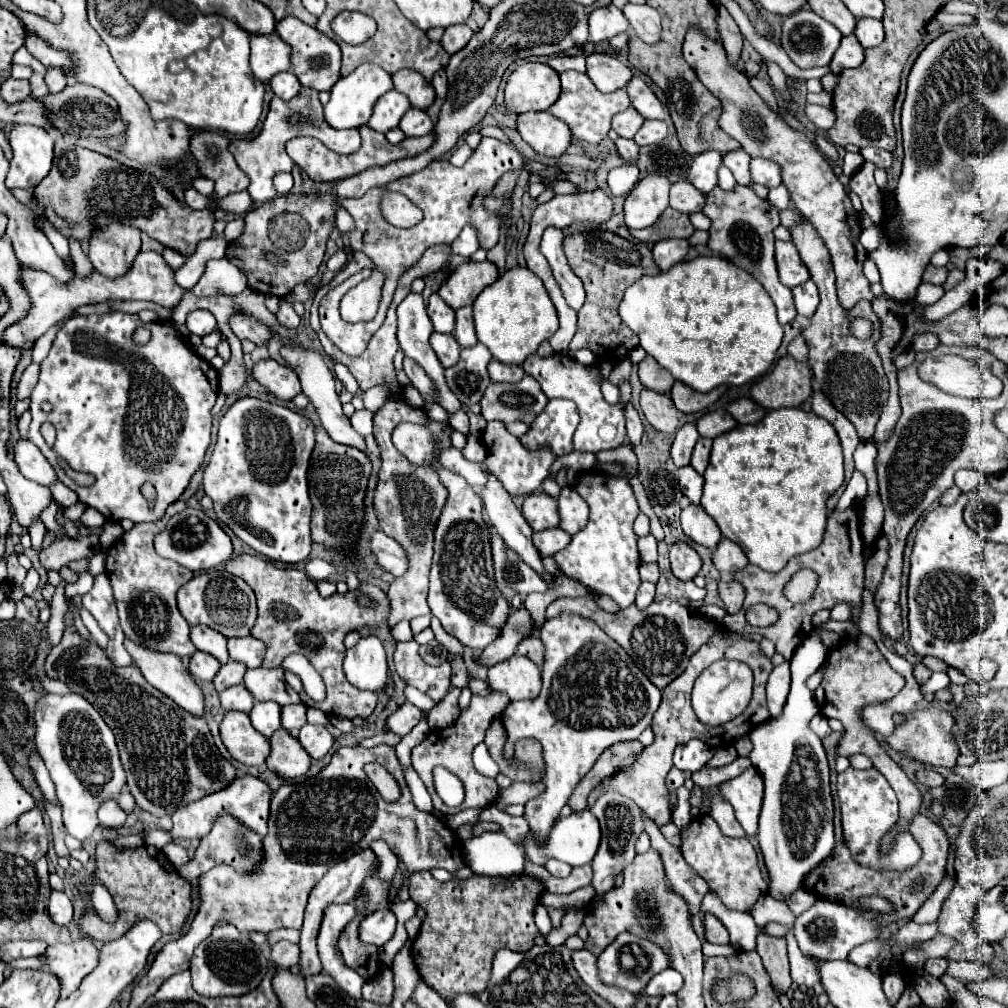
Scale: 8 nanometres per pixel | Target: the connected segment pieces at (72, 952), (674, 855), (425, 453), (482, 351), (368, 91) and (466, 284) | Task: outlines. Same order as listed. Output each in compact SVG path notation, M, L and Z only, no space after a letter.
M74 939L70 945L54 945L42 953L44 965L38 967L40 971L54 973L60 981L60 999L66 999L80 981L94 971L98 965L98 949L92 939Z
M646 821L646 833L652 839L652 847L662 857L666 879L670 881L674 891L678 891L686 899L690 911L698 913L704 893L708 891L706 881L702 881L702 877L698 877L698 873L694 873L694 869L690 865L686 865L686 861L682 859L682 853L664 839L664 835L656 827L656 823Z
M430 421L430 425L400 423L394 429L394 445L416 465L430 465L434 443L440 443L440 451L450 447L452 427L446 423Z
M478 343L474 347L462 349L460 361L454 367L446 369L446 383L462 405L472 405L482 399L486 387L490 385L486 371L490 359L490 351Z
M364 63L356 67L348 77L342 77L332 89L330 89L330 101L324 105L324 121L334 129L352 129L362 127L372 115L372 107L386 91L394 89L392 75L386 73L380 65Z
M468 261L448 275L438 295L456 311L464 305L472 305L474 299L482 293L482 289L492 285L496 279L498 279L498 269L494 263Z

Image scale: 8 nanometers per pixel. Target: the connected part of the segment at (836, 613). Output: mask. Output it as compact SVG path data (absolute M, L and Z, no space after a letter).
M838 603L830 611L830 619L835 621L847 621L851 617L851 606L848 603Z

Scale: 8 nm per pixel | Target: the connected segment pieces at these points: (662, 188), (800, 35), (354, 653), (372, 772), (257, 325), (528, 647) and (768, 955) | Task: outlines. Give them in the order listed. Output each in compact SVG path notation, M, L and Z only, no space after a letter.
M658 173L646 175L642 181L638 181L638 185L630 191L624 203L626 227L628 229L650 227L668 207L668 189L670 189L668 179Z
M796 11L782 25L780 45L800 69L810 69L828 65L840 39L842 33L814 11Z
M364 635L354 647L346 649L344 673L358 689L372 689L378 693L386 689L386 653L376 635Z
M368 763L364 767L364 771L366 771L366 775L370 777L370 781L376 785L376 789L382 793L382 797L386 801L396 801L400 797L400 787L398 787L396 779L388 771L384 771L380 765Z
M234 313L228 323L230 323L230 329L234 331L234 335L238 339L250 339L256 345L264 345L264 343L268 343L272 339L268 327L262 325L258 319L250 317L250 315Z
M528 637L528 639L524 639L524 641L518 645L518 651L516 651L516 653L528 657L528 659L534 661L538 667L540 667L542 661L544 661L544 645L542 645L542 641L540 641L538 637Z
M760 931L758 935L758 947L766 971L772 977L772 985L776 991L788 991L792 979L788 969L788 955L786 955L786 939L772 937L766 931Z

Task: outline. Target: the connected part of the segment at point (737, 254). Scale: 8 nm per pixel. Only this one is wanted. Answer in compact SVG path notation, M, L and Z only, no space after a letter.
M736 185L734 191L722 191L716 187L706 197L706 205L702 213L712 221L712 227L708 229L710 239L708 247L720 255L724 255L728 261L750 273L754 279L758 279L764 289L770 293L776 309L778 309L778 321L782 325L790 323L796 317L792 291L780 283L778 269L774 261L774 235L772 231L780 225L778 209L770 205L766 199L760 199L750 187Z

